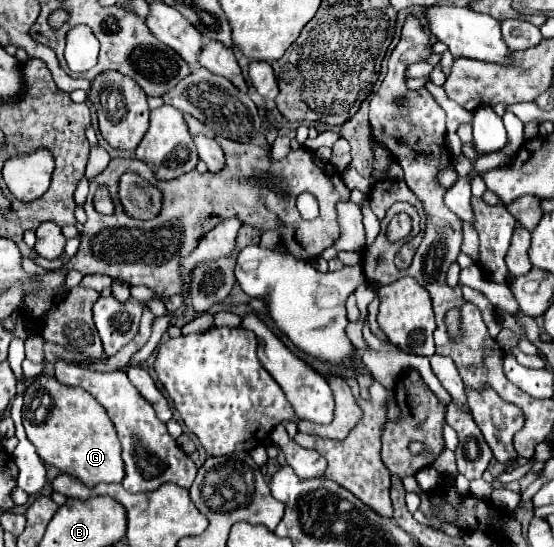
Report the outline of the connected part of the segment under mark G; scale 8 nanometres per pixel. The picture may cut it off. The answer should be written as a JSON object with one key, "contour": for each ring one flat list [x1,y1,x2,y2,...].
{"contour":[[49,374,29,380,23,404,23,426,43,462,71,474,87,488,93,488,99,482,119,484,125,478,121,442,115,424,89,392,63,386]]}

